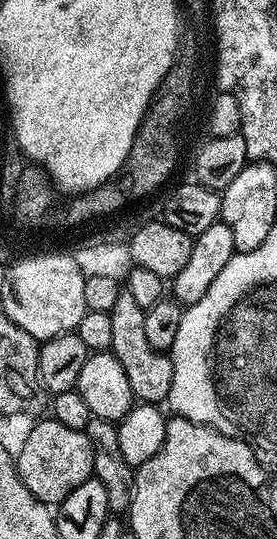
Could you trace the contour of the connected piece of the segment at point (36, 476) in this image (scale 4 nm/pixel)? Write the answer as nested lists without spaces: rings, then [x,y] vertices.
[[[46,416],[26,434],[22,447],[16,450],[16,465],[20,480],[40,500],[51,508],[57,508],[68,496],[68,492],[80,488],[94,472],[94,453],[85,430],[68,428],[52,416]]]

